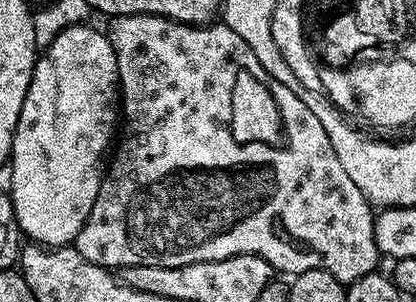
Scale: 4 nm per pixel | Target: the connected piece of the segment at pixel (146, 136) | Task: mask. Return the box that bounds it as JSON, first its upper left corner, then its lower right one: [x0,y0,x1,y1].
[75,16,379,286]

